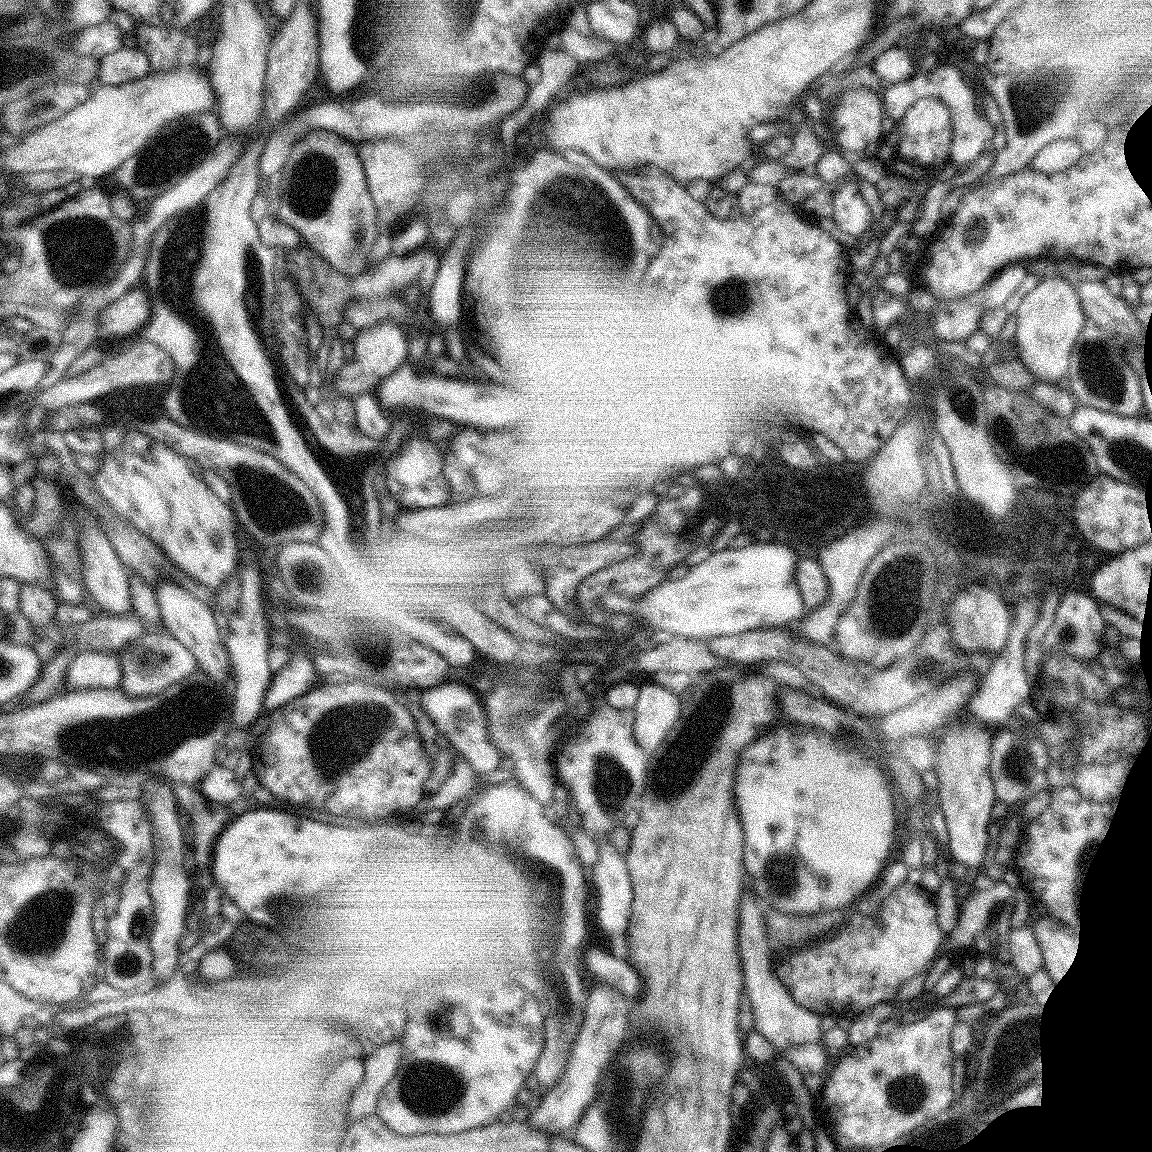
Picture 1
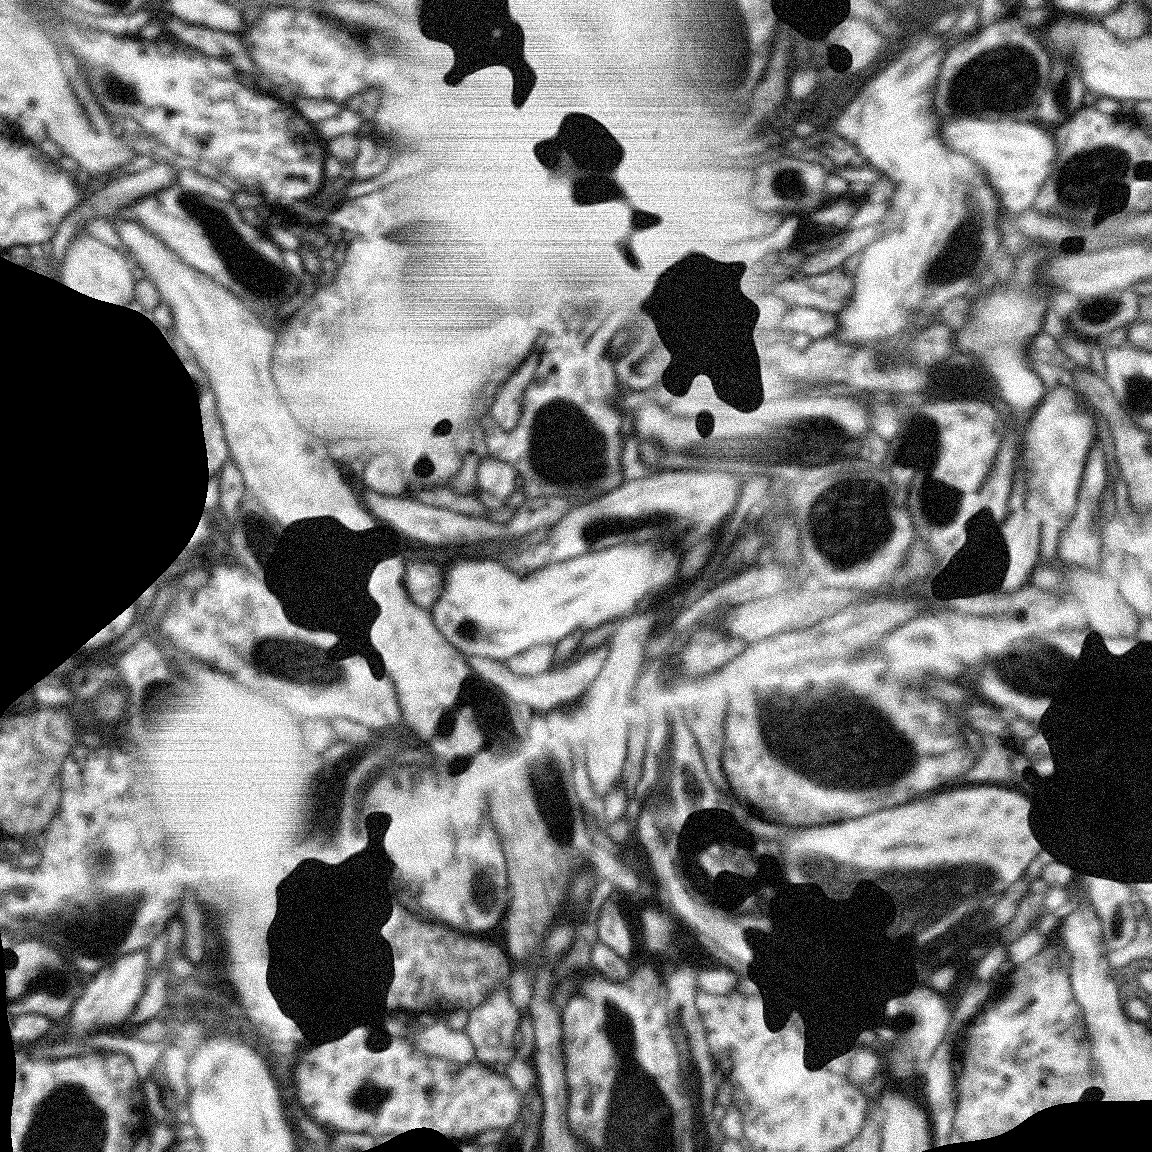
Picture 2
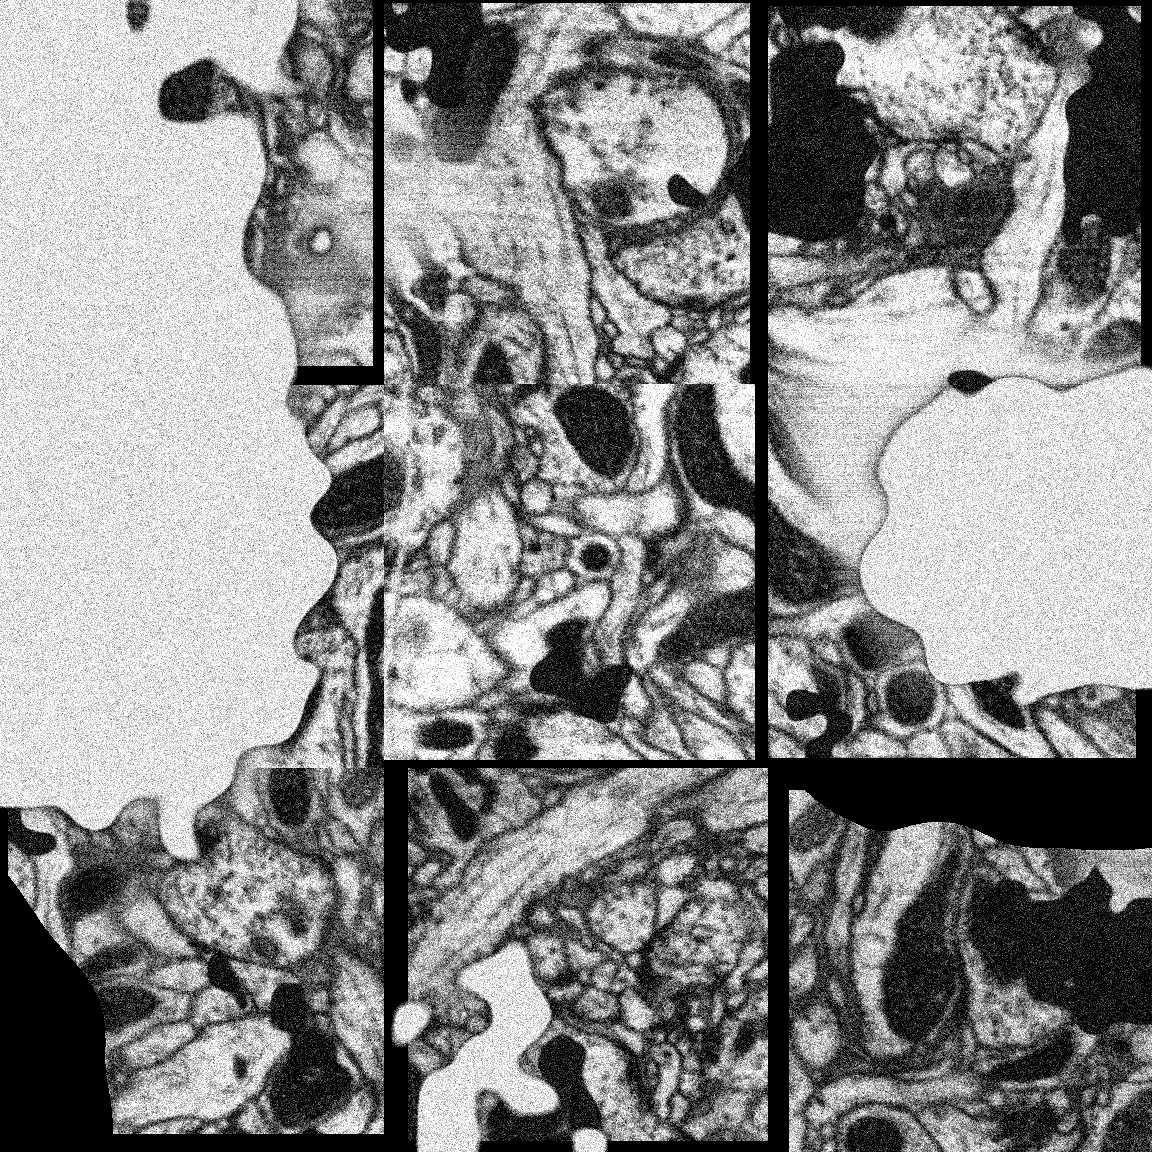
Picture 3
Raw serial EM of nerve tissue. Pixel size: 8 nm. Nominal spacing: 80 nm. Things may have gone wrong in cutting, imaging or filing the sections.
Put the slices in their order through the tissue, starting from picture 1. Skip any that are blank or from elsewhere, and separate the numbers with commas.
1, 3, 2

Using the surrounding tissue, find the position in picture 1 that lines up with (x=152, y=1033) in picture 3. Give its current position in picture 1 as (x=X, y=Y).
(x=49, y=94)

